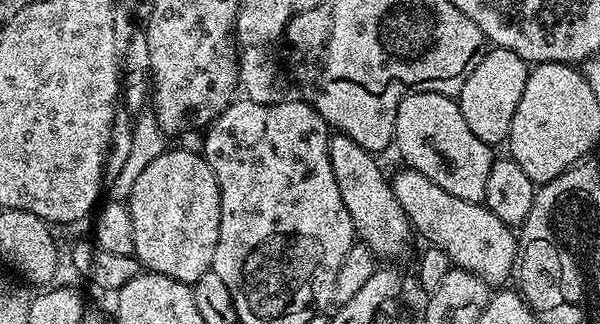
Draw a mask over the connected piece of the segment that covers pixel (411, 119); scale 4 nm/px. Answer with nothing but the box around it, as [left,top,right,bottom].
[395,91,494,203]

